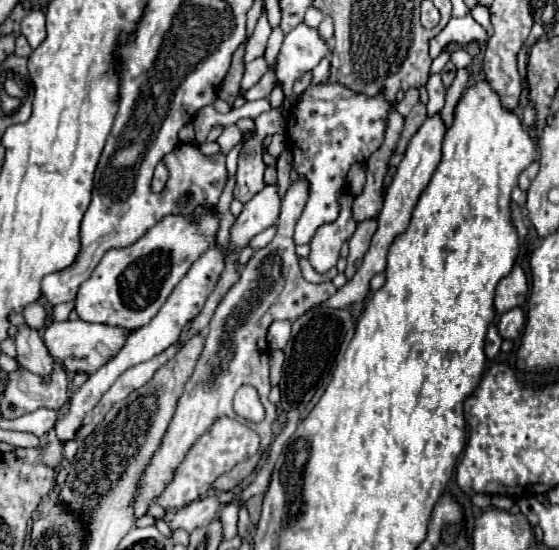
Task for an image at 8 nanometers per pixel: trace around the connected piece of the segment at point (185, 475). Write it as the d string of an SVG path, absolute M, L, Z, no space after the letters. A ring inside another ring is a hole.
M217 419L215 427L211 427L211 431L207 431L207 435L203 435L199 439L199 443L195 443L195 447L191 447L191 451L187 453L187 459L179 465L175 479L169 483L169 487L163 491L163 495L157 499L157 503L161 503L165 509L169 509L169 507L181 509L181 507L189 505L191 501L207 495L211 483L221 473L229 471L235 463L249 459L251 455L257 453L257 449L259 449L259 437L253 429L249 429L247 425L233 421L233 419Z

